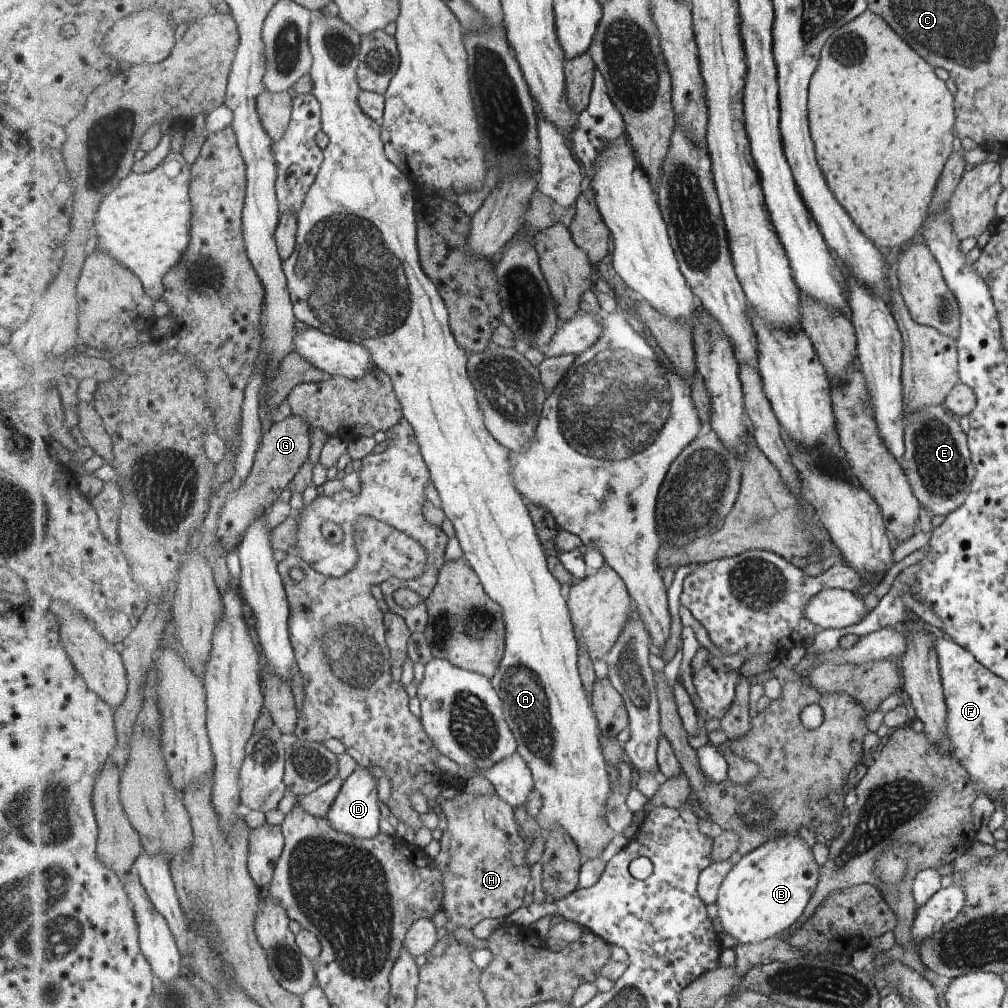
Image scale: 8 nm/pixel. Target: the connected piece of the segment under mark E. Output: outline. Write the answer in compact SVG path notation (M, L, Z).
M928 406L907 416L903 439L904 454L899 463L917 502L931 516L951 513L964 501L975 476L971 452L965 446L965 434L959 424L943 408Z

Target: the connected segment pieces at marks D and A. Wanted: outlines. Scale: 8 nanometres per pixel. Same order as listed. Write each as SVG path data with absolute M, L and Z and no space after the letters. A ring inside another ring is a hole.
M357 766L346 778L339 796L328 812L327 818L332 827L342 833L362 839L375 838L381 822L381 806L379 806L379 790L377 790L377 778L369 774L367 767Z
M330 11L329 15L320 14L319 12L319 14L313 16L308 34L308 43L314 63L309 73L314 80L312 93L319 99L322 106L322 131L328 137L329 142L324 148L324 164L321 165L320 172L316 176L316 182L312 184L312 188L309 189L305 197L304 205L298 212L300 224L296 251L293 252L291 257L283 260L296 318L303 322L303 324L322 330L328 335L335 335L341 339L347 339L367 347L367 350L372 354L375 366L382 369L391 377L395 397L401 402L401 408L403 408L403 418L407 419L416 430L415 434L420 442L424 459L432 474L432 484L435 486L443 502L443 510L447 514L447 518L454 525L455 536L459 539L465 553L465 561L468 561L476 570L487 594L505 610L506 651L504 660L500 662L497 674L491 680L493 688L498 690L498 693L504 700L504 711L513 734L516 734L518 751L524 760L529 763L529 766L532 766L535 795L539 795L543 799L543 806L537 818L542 826L544 838L546 839L550 834L550 830L554 829L557 825L564 826L564 831L567 831L575 839L577 846L580 848L579 852L582 854L583 860L597 858L615 835L615 832L608 824L606 815L612 785L608 772L608 762L602 746L603 734L600 729L600 722L592 707L592 697L590 697L580 673L580 646L566 597L567 590L564 589L559 579L549 568L548 556L545 556L545 546L541 542L537 527L532 519L532 514L529 512L527 498L525 498L520 488L516 486L514 466L510 461L509 449L493 436L493 433L486 425L484 410L481 408L477 398L476 386L469 376L469 354L467 354L465 349L460 347L456 335L453 334L447 303L441 296L438 286L432 281L432 278L429 278L429 275L424 271L422 266L418 242L418 209L416 206L416 201L421 192L419 192L412 179L407 178L404 171L387 158L385 145L381 138L381 124L375 122L361 108L359 95L363 89L358 80L358 69L360 68L362 40L362 34L358 30L355 30L348 22L345 22L345 19L342 19L334 11Z

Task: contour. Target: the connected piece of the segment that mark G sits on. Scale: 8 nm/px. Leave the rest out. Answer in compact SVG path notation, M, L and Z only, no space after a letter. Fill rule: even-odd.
M289 415L286 418L277 417L271 426L264 430L261 440L261 448L255 458L255 470L245 482L245 488L241 488L233 498L229 498L227 506L221 512L219 522L219 540L221 548L225 552L231 552L233 548L240 546L248 528L263 514L269 512L275 500L283 498L289 491L289 486L300 472L300 468L309 460L311 450L311 436L309 436L310 424L300 416Z

